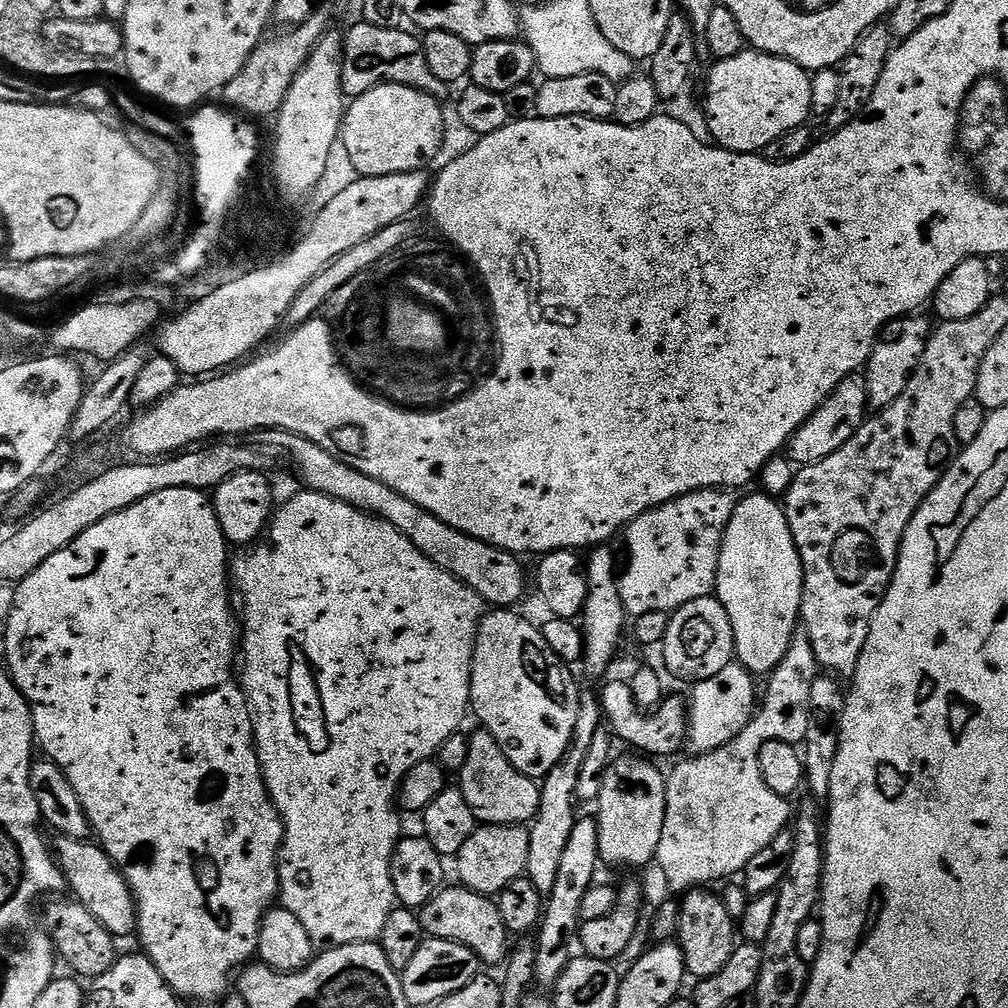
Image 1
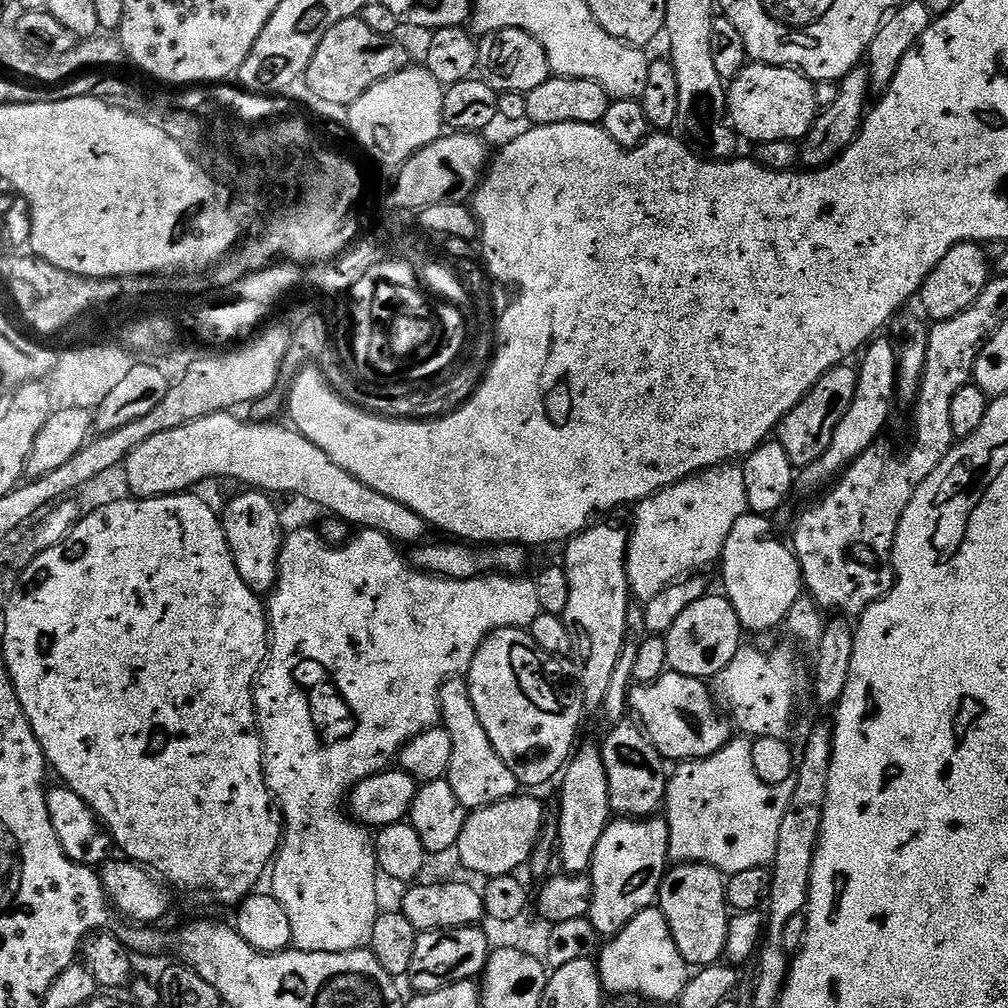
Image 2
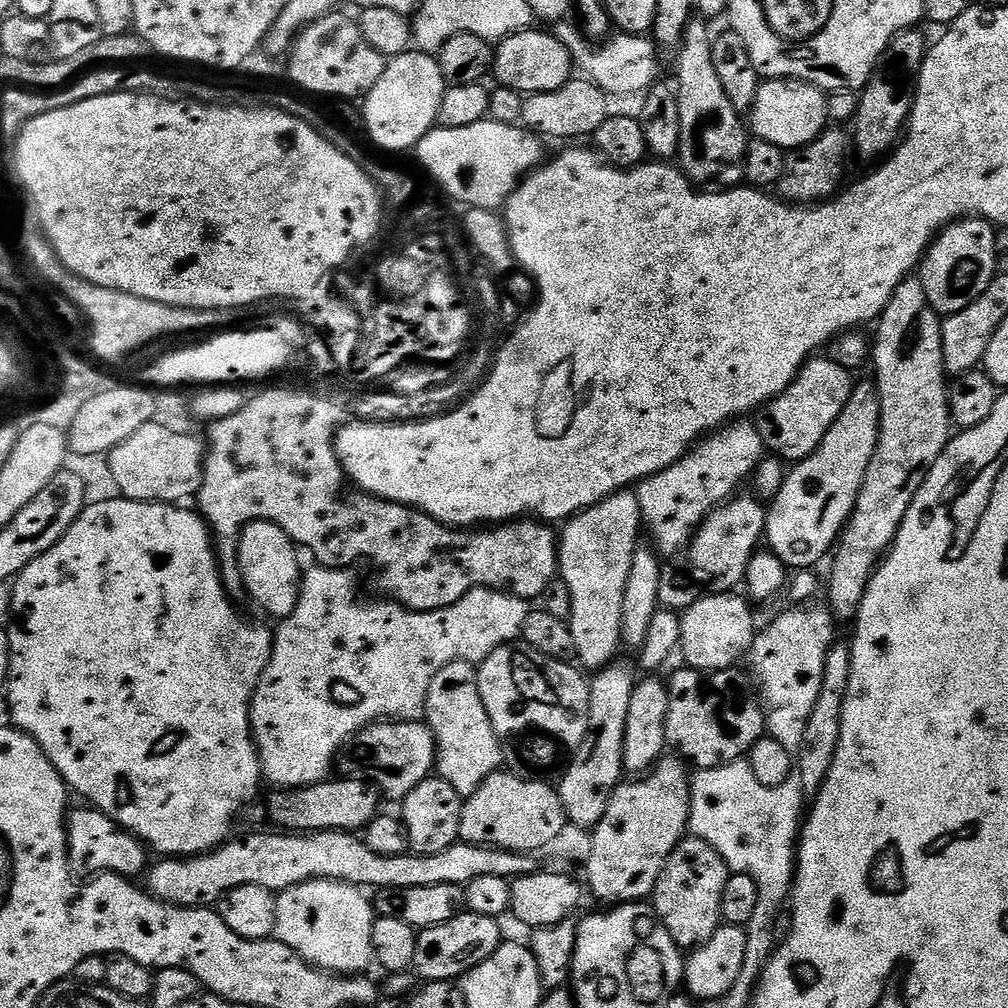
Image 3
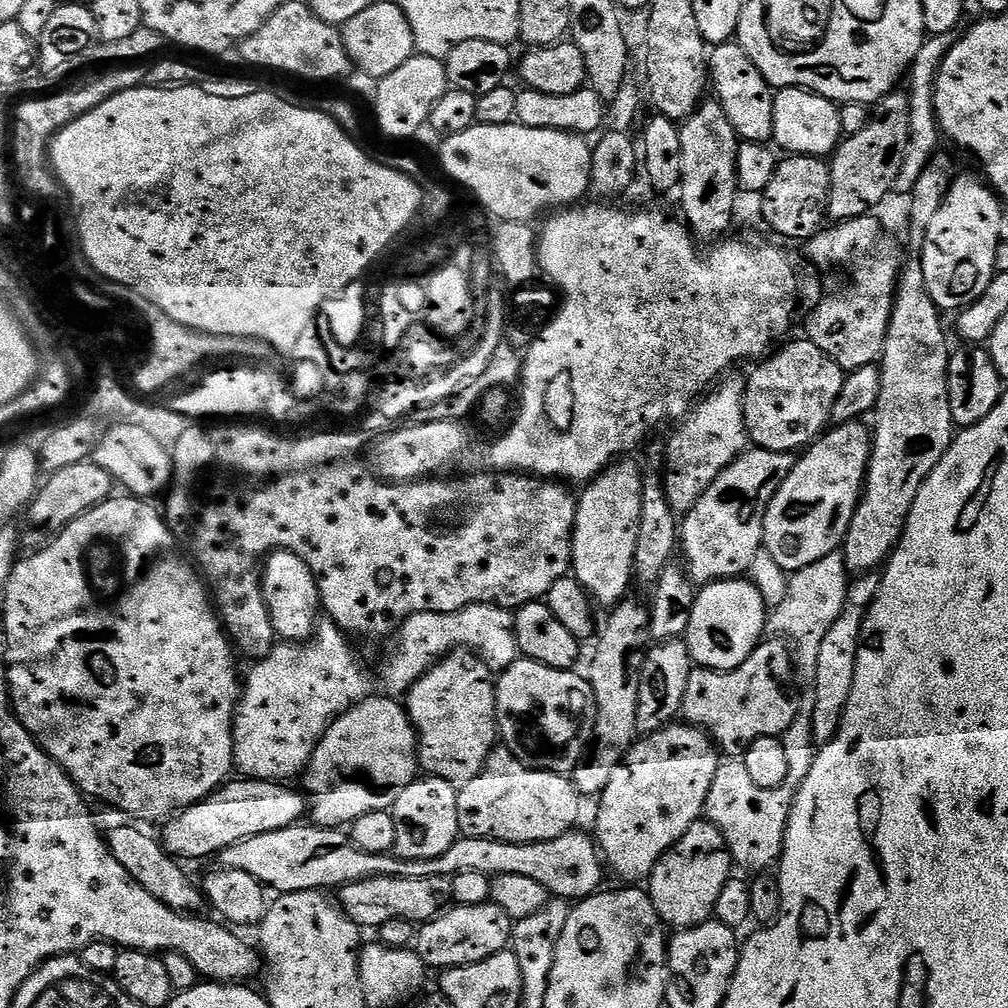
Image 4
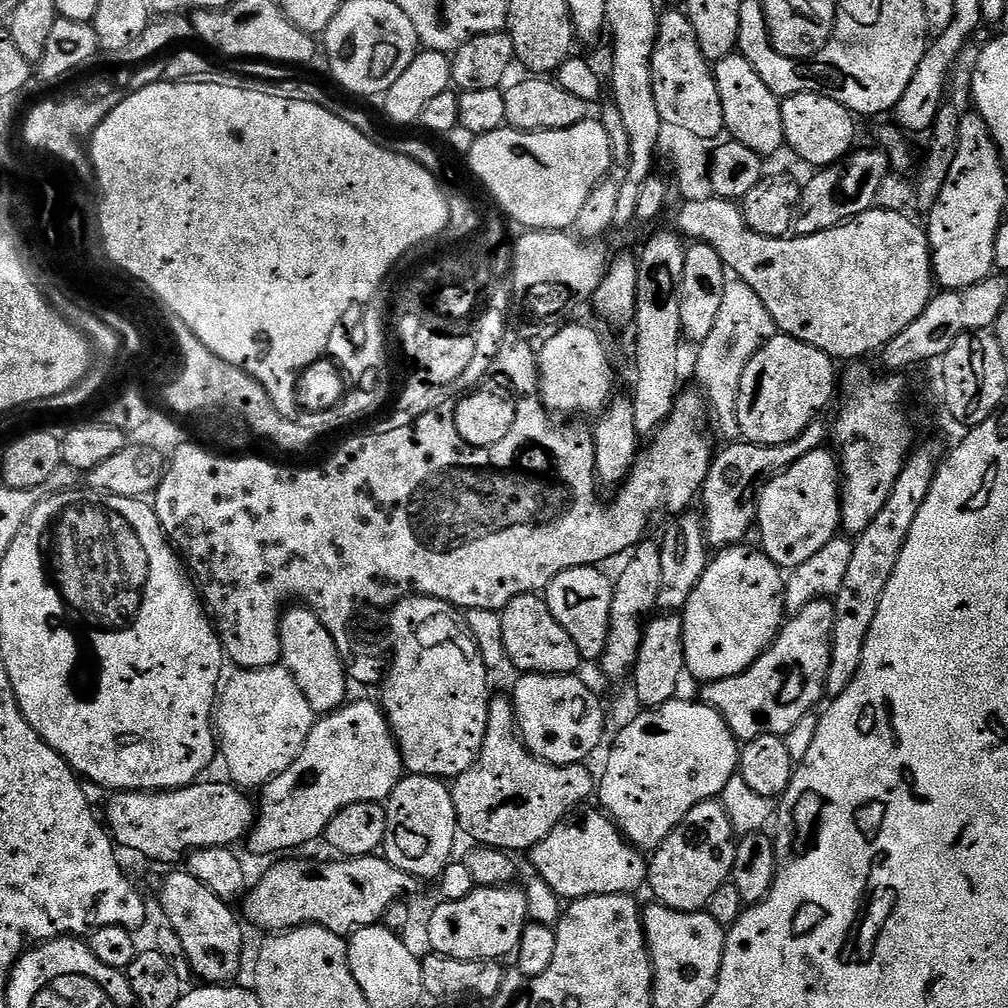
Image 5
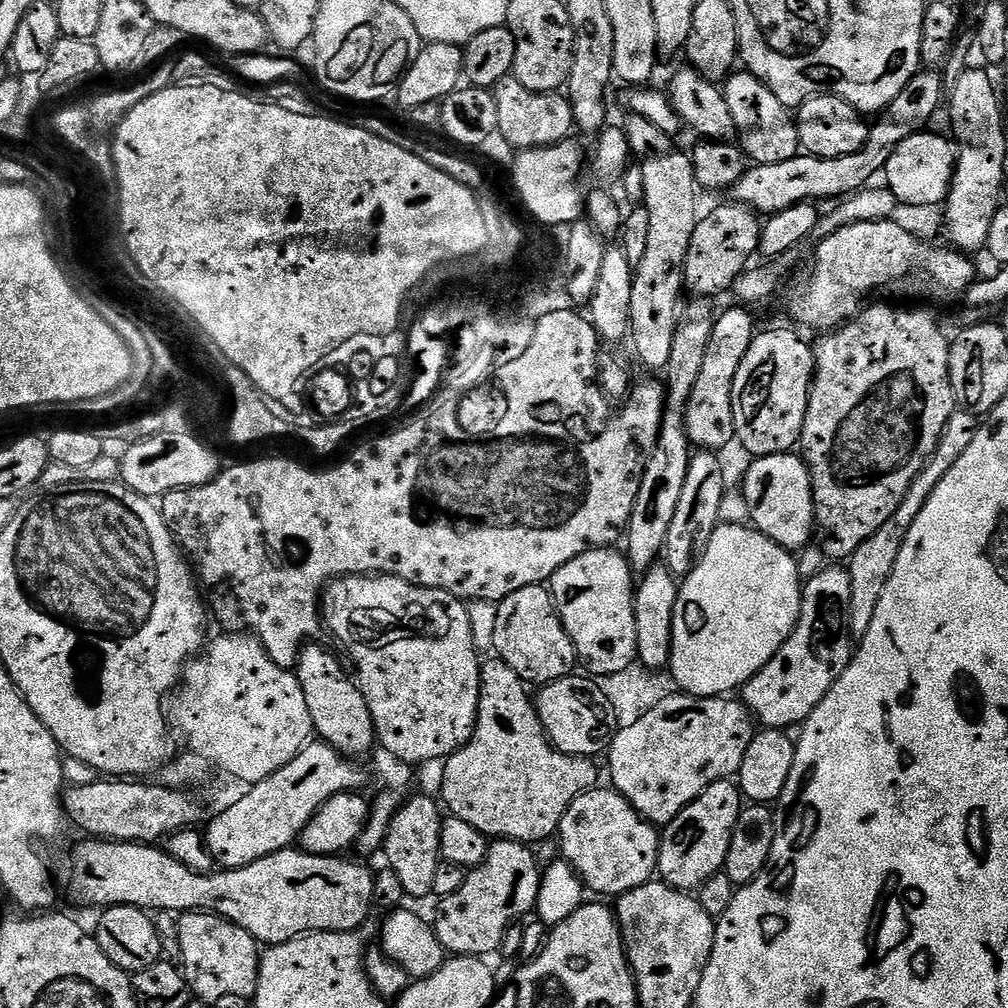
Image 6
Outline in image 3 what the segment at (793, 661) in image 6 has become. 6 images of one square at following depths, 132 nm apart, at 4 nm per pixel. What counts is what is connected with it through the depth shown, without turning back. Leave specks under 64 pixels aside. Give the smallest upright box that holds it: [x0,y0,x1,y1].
[666,666,766,769]

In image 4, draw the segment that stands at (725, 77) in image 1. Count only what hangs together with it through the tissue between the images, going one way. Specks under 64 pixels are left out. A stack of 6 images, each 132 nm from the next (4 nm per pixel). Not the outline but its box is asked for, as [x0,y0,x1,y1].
[772,88,842,158]

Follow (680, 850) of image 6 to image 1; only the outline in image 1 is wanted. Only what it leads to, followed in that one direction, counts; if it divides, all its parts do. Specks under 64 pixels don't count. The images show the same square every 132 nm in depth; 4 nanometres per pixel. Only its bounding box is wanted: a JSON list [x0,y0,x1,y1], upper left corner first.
[678,886,738,978]

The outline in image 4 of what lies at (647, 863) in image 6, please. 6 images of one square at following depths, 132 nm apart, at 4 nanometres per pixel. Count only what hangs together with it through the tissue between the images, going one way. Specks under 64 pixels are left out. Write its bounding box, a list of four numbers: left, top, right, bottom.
[218,826,606,902]

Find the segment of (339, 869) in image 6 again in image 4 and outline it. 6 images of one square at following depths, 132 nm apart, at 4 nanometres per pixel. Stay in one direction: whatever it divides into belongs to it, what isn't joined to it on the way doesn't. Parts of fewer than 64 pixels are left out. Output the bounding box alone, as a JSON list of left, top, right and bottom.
[338,876,453,930]

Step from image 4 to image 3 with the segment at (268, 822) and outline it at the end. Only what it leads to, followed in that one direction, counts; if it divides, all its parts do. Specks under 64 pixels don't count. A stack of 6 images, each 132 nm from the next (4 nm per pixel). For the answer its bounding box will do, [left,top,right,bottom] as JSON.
[268,778,382,834]

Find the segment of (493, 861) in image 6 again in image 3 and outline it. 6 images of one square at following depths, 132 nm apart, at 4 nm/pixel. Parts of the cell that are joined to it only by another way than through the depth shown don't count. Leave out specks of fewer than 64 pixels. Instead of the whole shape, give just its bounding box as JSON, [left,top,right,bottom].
[412,910,502,982]

